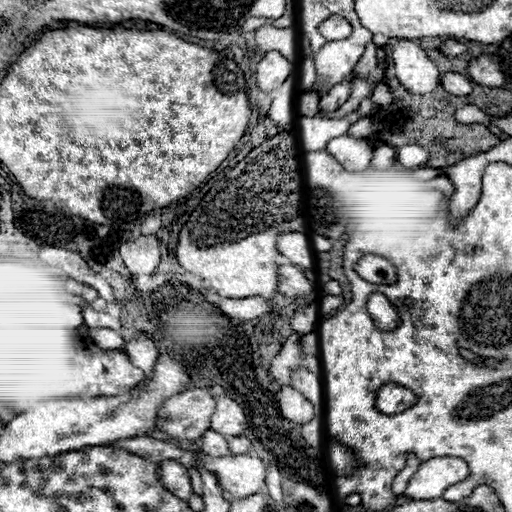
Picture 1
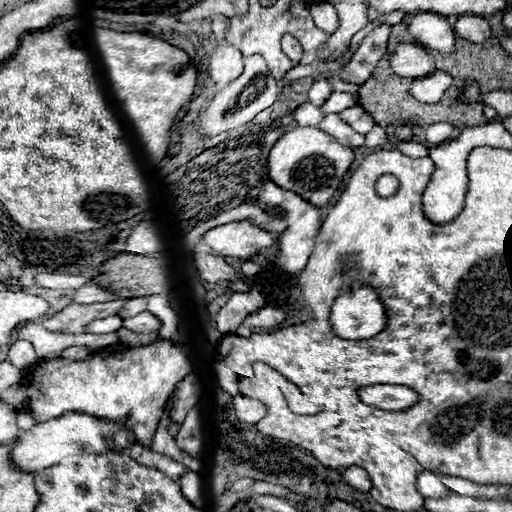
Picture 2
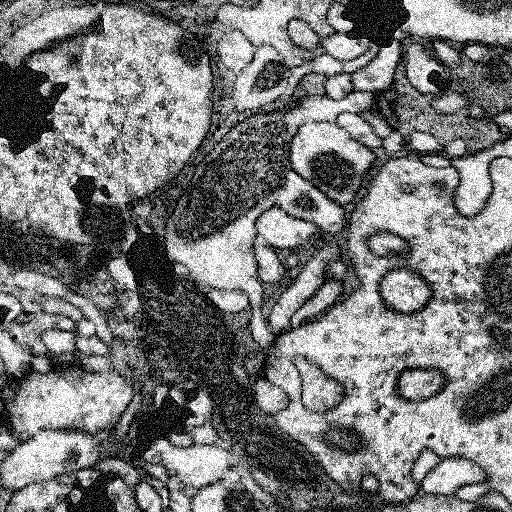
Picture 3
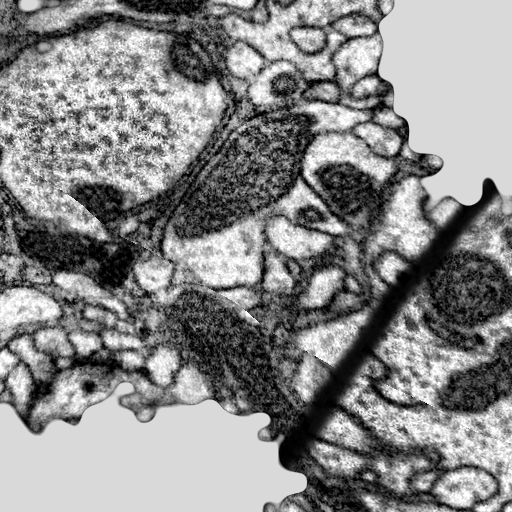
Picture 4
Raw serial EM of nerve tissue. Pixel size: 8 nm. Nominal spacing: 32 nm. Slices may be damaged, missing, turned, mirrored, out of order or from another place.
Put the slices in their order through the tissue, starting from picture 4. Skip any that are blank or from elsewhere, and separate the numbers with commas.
4, 1, 3, 2

